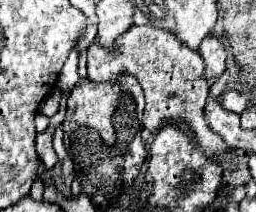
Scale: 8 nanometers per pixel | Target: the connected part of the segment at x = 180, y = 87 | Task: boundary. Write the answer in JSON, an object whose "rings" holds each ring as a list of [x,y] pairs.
{"rings":[[[133,26],[127,34],[123,34],[123,50],[119,54],[107,54],[107,50],[95,46],[95,42],[89,46],[89,64],[87,74],[95,82],[105,80],[117,80],[119,72],[133,74],[143,92],[145,92],[145,118],[143,126],[151,132],[159,130],[163,122],[179,122],[189,124],[189,128],[195,132],[197,144],[205,154],[211,154],[213,158],[219,158],[219,164],[227,170],[233,170],[237,166],[237,158],[229,156],[225,150],[225,142],[219,138],[219,134],[211,132],[209,126],[203,122],[203,106],[207,100],[207,80],[203,78],[203,60],[195,50],[189,50],[183,46],[183,42],[173,36],[171,32],[153,28],[153,26]]]}

